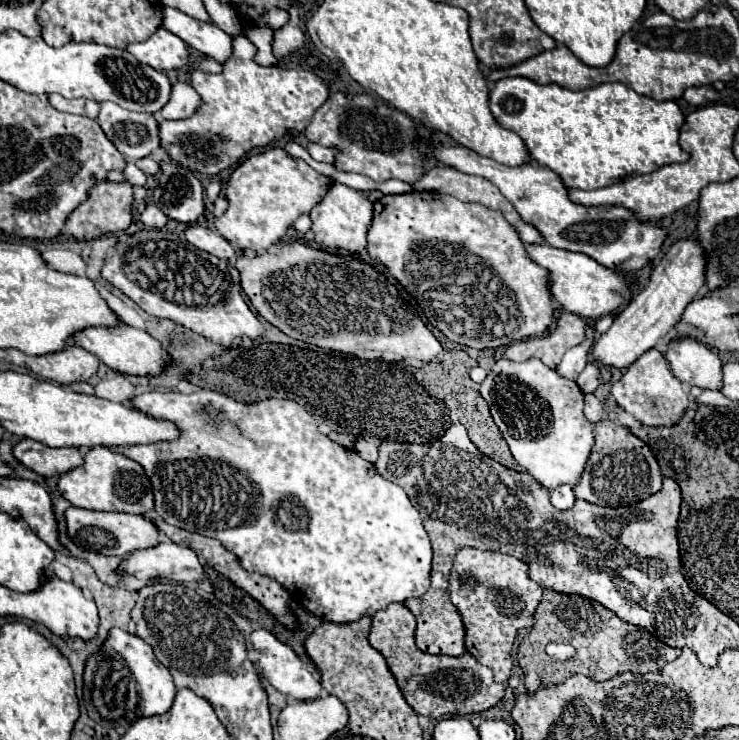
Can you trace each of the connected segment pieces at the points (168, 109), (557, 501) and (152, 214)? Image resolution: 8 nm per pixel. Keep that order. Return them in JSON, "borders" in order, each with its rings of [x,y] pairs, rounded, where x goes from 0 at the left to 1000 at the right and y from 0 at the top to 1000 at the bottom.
{"borders":[[[[240,109],[240,112],[234,112],[229,136],[215,150],[215,158],[218,161],[253,161],[267,150],[269,139],[272,139],[272,134],[256,112]]],[[[756,655],[754,661],[746,664],[746,680],[754,685],[754,688],[770,688],[775,685],[778,680],[778,669],[775,669],[775,661],[770,655]]],[[[202,274],[202,277],[196,280],[196,285],[188,291],[188,296],[191,296],[191,301],[194,301],[196,307],[210,307],[210,309],[223,307],[223,301],[226,301],[223,288],[221,288],[212,277],[207,277],[207,274]]]]}

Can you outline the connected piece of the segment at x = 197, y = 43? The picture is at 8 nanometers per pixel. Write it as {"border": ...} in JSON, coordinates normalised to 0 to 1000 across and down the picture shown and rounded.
{"border":[[[221,9],[218,36],[229,45],[245,50],[256,64],[272,69],[275,74],[291,80],[294,85],[304,85],[313,77],[313,50],[296,36],[261,26],[242,12]]]}

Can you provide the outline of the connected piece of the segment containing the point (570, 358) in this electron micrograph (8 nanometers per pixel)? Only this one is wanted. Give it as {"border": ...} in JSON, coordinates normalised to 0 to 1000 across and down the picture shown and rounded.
{"border":[[[792,436],[792,461],[786,466],[778,466],[773,469],[765,482],[762,482],[762,491],[754,496],[754,504],[778,515],[783,509],[783,504],[792,499],[794,488],[797,488],[797,474],[805,464],[805,445],[800,436]]]}

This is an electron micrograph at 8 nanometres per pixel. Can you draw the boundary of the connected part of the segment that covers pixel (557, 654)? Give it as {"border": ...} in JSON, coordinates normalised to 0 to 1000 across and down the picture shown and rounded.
{"border":[[[743,869],[737,874],[737,882],[743,888],[751,888],[754,893],[770,893],[778,885],[778,877],[773,872],[767,872],[767,869]]]}

